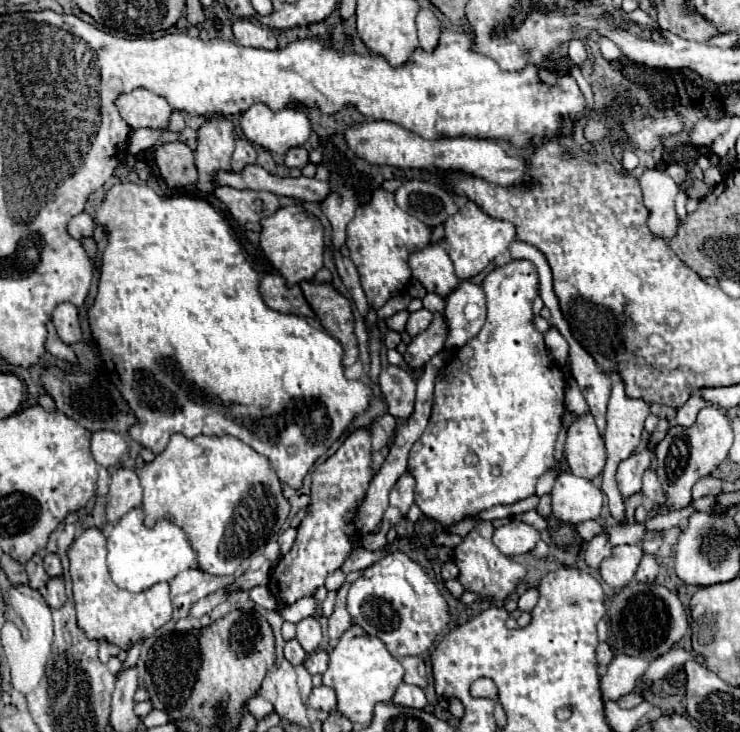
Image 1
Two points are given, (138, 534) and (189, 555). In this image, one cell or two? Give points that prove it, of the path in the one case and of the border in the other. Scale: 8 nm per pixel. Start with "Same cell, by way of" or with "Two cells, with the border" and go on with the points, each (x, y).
Same cell, by way of (185, 555)

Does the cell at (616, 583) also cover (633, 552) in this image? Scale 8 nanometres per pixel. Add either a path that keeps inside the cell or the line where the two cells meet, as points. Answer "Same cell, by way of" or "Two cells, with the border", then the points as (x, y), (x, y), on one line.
Same cell, by way of (626, 568)

